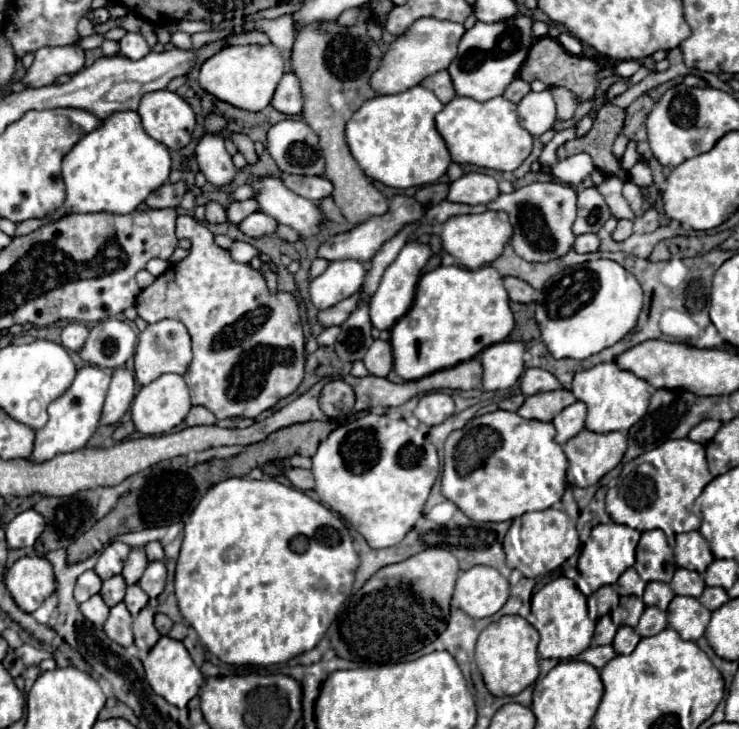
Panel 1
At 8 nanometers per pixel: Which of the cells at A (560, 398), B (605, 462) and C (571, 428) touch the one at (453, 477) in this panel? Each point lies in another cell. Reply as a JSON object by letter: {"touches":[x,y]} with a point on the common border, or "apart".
{"A":{"touches":[532,419]},"B":{"touches":[567,461]},"C":{"touches":[555,434]}}

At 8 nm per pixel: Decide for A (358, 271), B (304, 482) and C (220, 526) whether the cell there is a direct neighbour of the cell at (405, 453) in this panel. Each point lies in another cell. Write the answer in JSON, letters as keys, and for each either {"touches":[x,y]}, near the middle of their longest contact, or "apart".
{"A":"apart","B":{"touches":[313,480]},"C":{"touches":[331,510]}}

